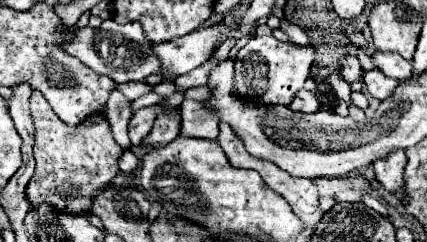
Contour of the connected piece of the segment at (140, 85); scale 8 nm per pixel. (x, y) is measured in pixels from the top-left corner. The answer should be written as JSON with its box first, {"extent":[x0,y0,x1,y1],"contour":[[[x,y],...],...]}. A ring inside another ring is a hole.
{"extent":[116,82,153,101],"contour":[[[128,82],[117,85],[116,88],[120,90],[128,100],[133,101],[152,91],[153,85],[151,87],[147,82]]]}

